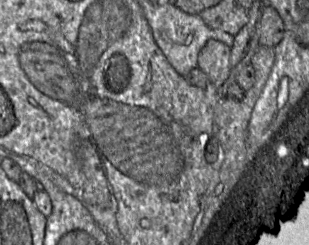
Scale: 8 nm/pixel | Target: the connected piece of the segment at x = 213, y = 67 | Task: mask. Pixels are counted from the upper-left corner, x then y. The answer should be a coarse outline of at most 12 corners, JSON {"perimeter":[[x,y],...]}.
{"perimeter":[[208,40],[197,67],[211,84],[226,79],[230,47]]}

